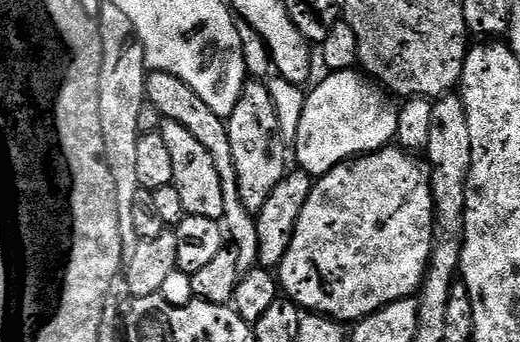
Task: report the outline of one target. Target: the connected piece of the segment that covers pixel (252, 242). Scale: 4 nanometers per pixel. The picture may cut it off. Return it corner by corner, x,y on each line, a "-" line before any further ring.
150,71
146,76
146,101
160,109
163,120
184,125
200,145
212,155
212,165
220,175
220,185
224,189
224,217
221,222
228,232
229,242
238,251
240,269
243,273
258,266
258,242
256,241
255,216
240,201
240,189
236,181
236,165
232,161
232,141
228,141
226,119
217,116
180,78
172,73

